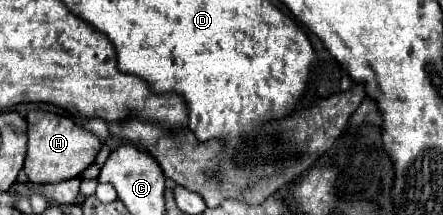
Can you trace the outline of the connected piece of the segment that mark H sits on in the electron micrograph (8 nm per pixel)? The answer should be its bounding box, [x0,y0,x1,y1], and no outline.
[25,111,101,183]

